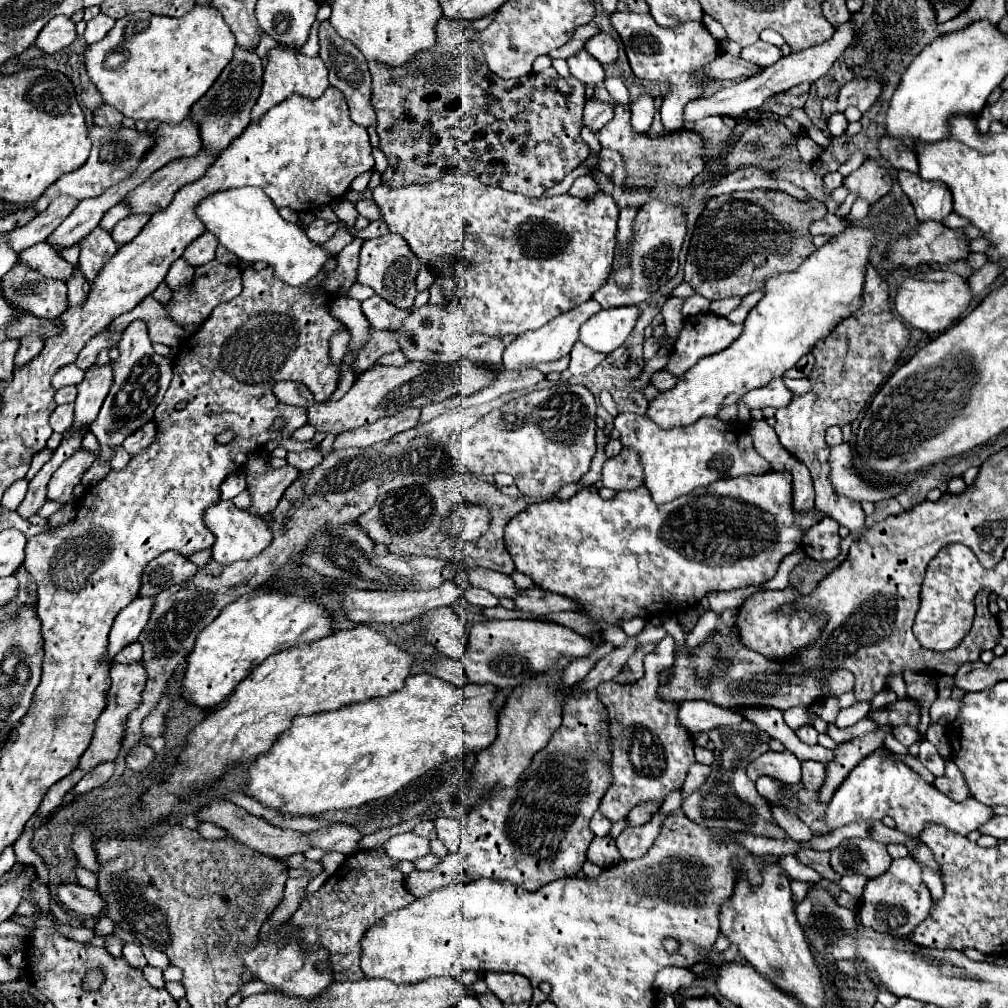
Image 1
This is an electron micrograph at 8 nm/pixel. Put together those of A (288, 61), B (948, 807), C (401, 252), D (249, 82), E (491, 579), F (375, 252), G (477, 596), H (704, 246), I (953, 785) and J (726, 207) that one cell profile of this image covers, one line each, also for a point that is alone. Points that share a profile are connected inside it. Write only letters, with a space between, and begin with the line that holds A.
A
B
C F
D
E
G
H J
I

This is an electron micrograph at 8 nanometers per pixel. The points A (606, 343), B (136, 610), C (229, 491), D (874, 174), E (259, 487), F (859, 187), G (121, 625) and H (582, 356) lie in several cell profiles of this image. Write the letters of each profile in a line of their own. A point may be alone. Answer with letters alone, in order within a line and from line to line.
A
B G
C
D F
E
H

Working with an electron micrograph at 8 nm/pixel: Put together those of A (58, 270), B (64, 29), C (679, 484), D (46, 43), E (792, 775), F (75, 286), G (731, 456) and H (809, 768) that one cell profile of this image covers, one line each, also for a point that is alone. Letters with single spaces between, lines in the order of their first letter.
A
B D
C G
E
F
H

